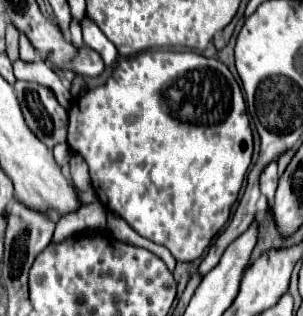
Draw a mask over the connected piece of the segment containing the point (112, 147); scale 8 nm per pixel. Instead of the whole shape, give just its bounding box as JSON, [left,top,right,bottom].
[68,51,254,261]

